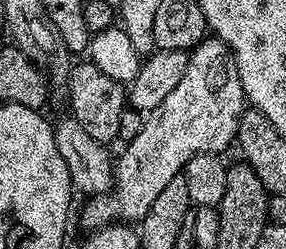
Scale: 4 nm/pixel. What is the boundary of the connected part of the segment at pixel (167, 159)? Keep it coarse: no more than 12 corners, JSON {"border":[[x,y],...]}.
{"border":[[210,36],[85,199],[83,231],[137,223],[197,154],[235,141],[247,105]]}

